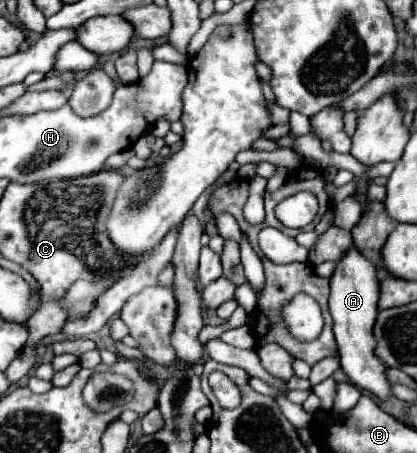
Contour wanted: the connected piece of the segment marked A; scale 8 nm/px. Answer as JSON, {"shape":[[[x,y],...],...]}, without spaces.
{"shape":[[[352,245],[336,263],[336,269],[330,277],[330,315],[334,319],[334,337],[338,343],[340,365],[348,379],[380,399],[390,397],[390,383],[384,375],[384,363],[374,355],[374,335],[372,327],[378,315],[378,271],[374,263],[370,263],[356,245]]]}

